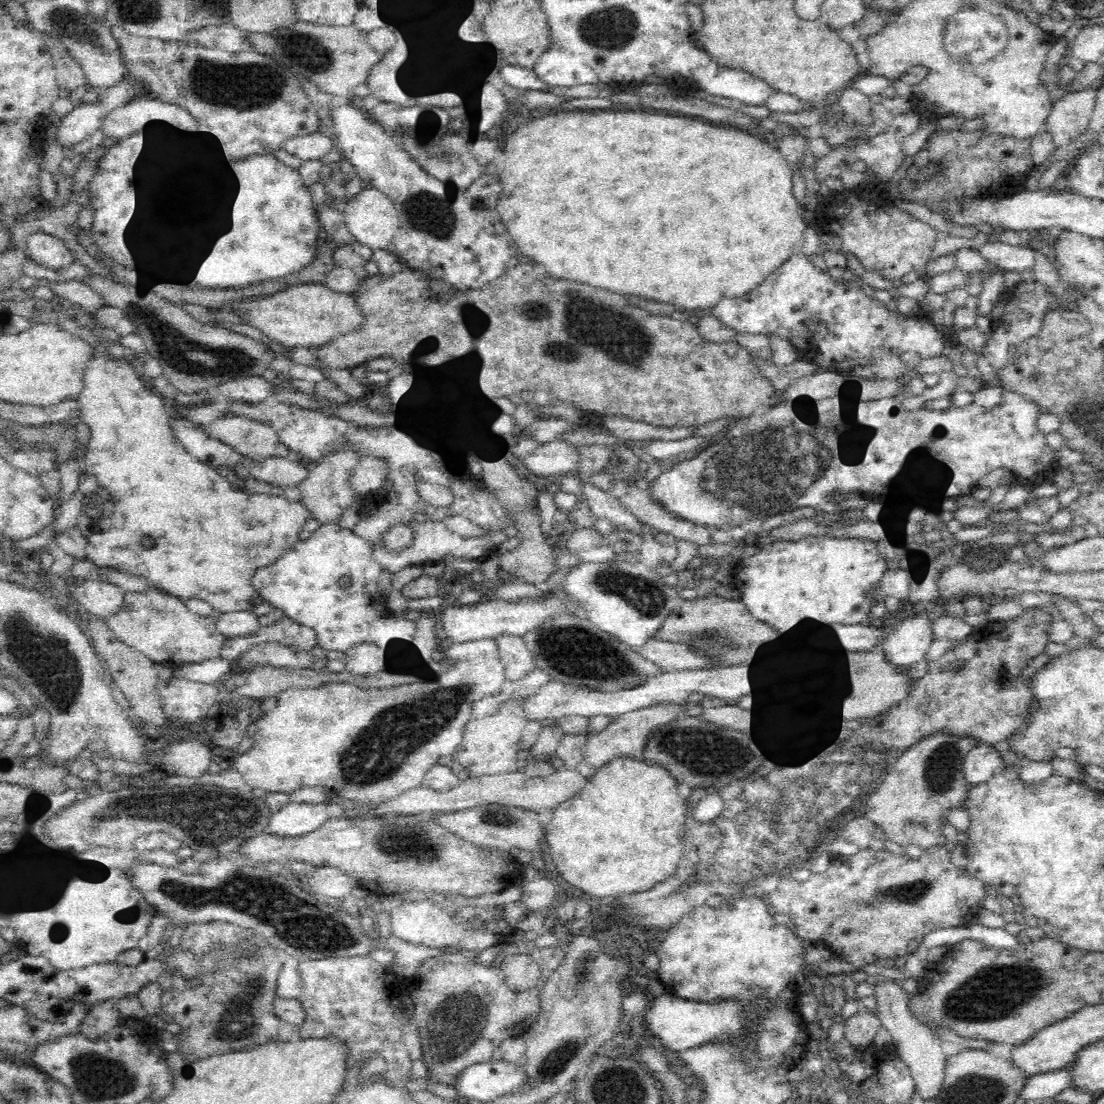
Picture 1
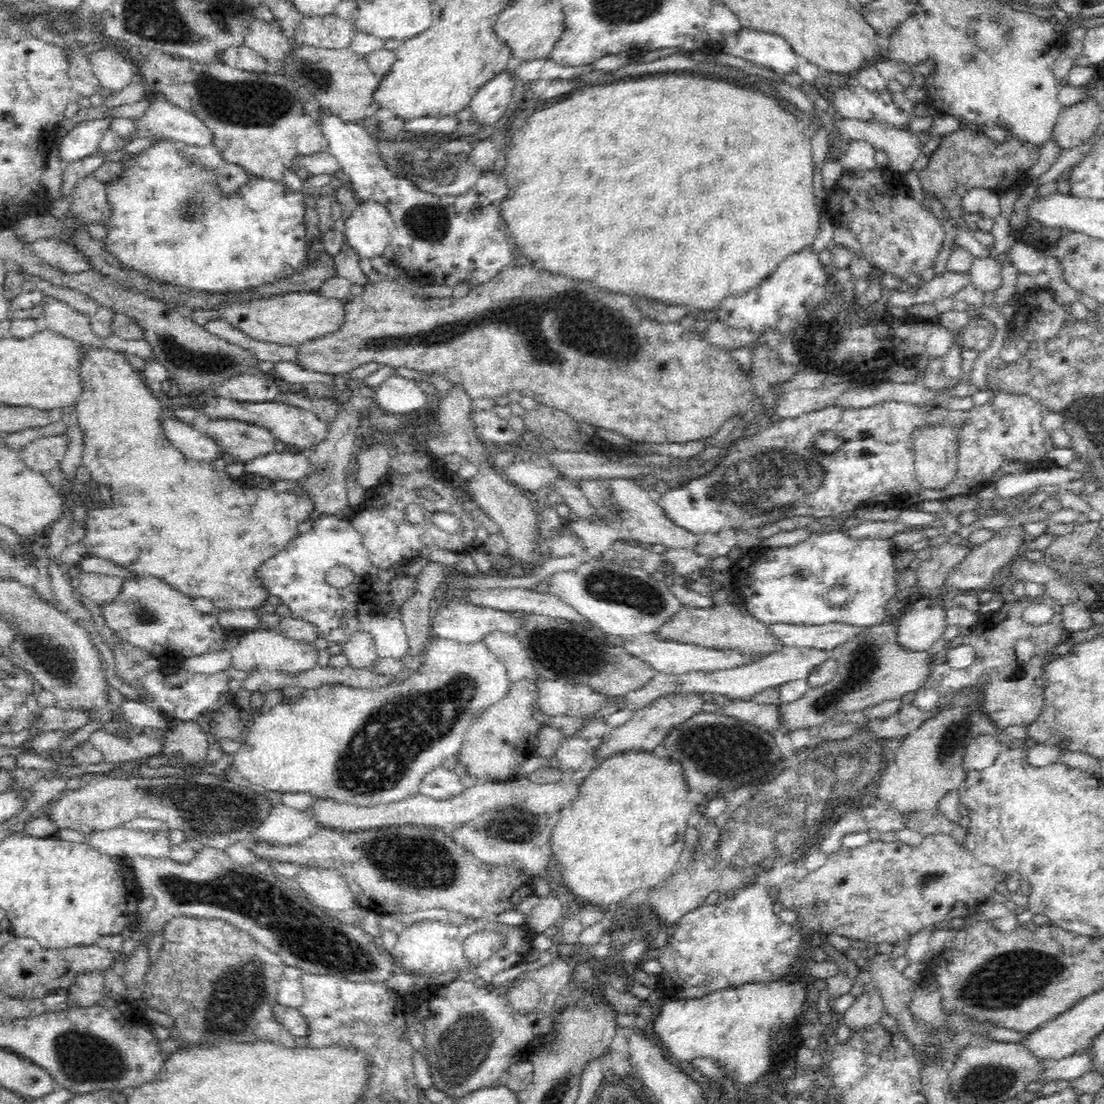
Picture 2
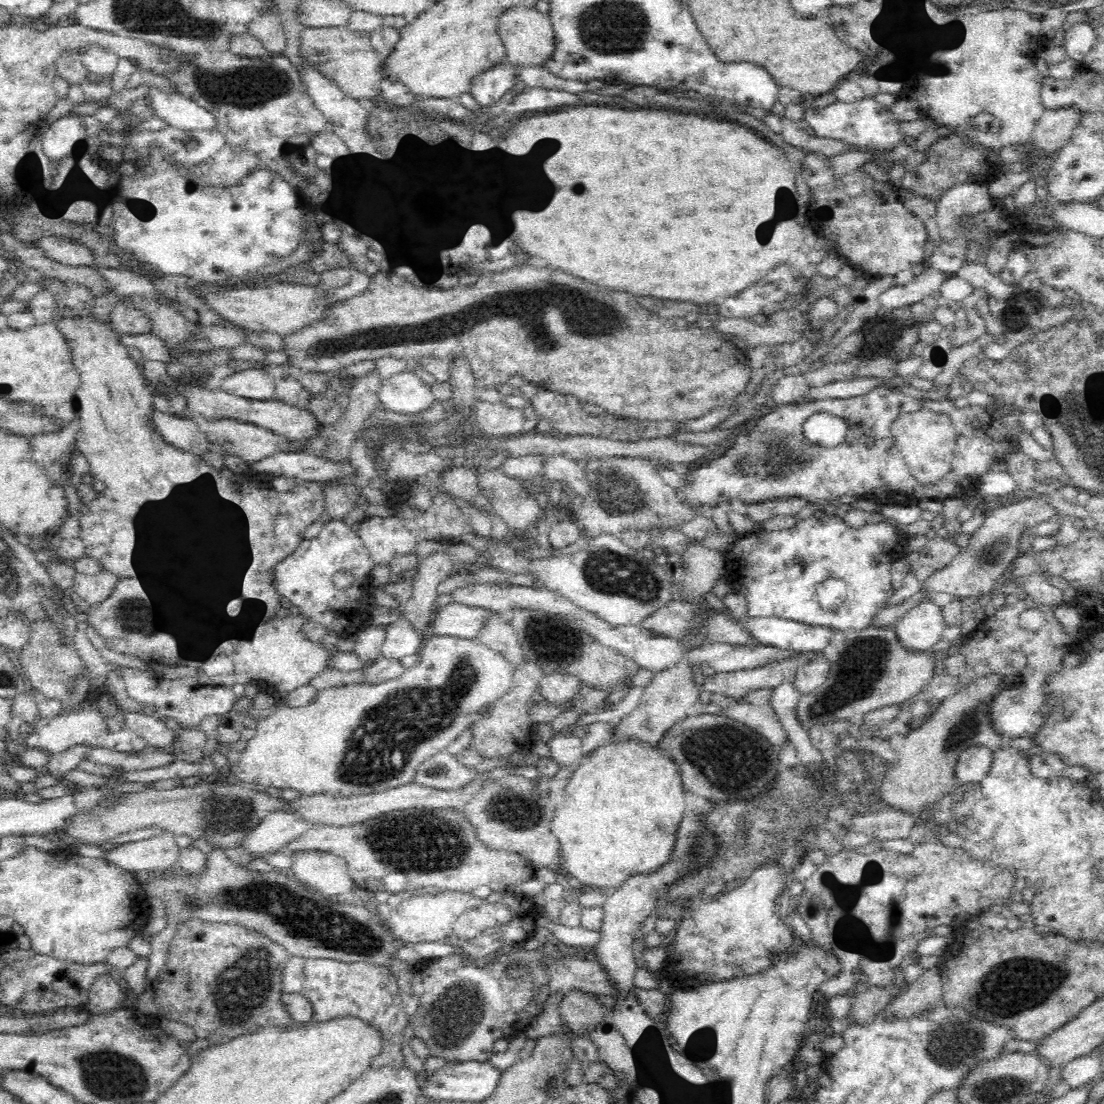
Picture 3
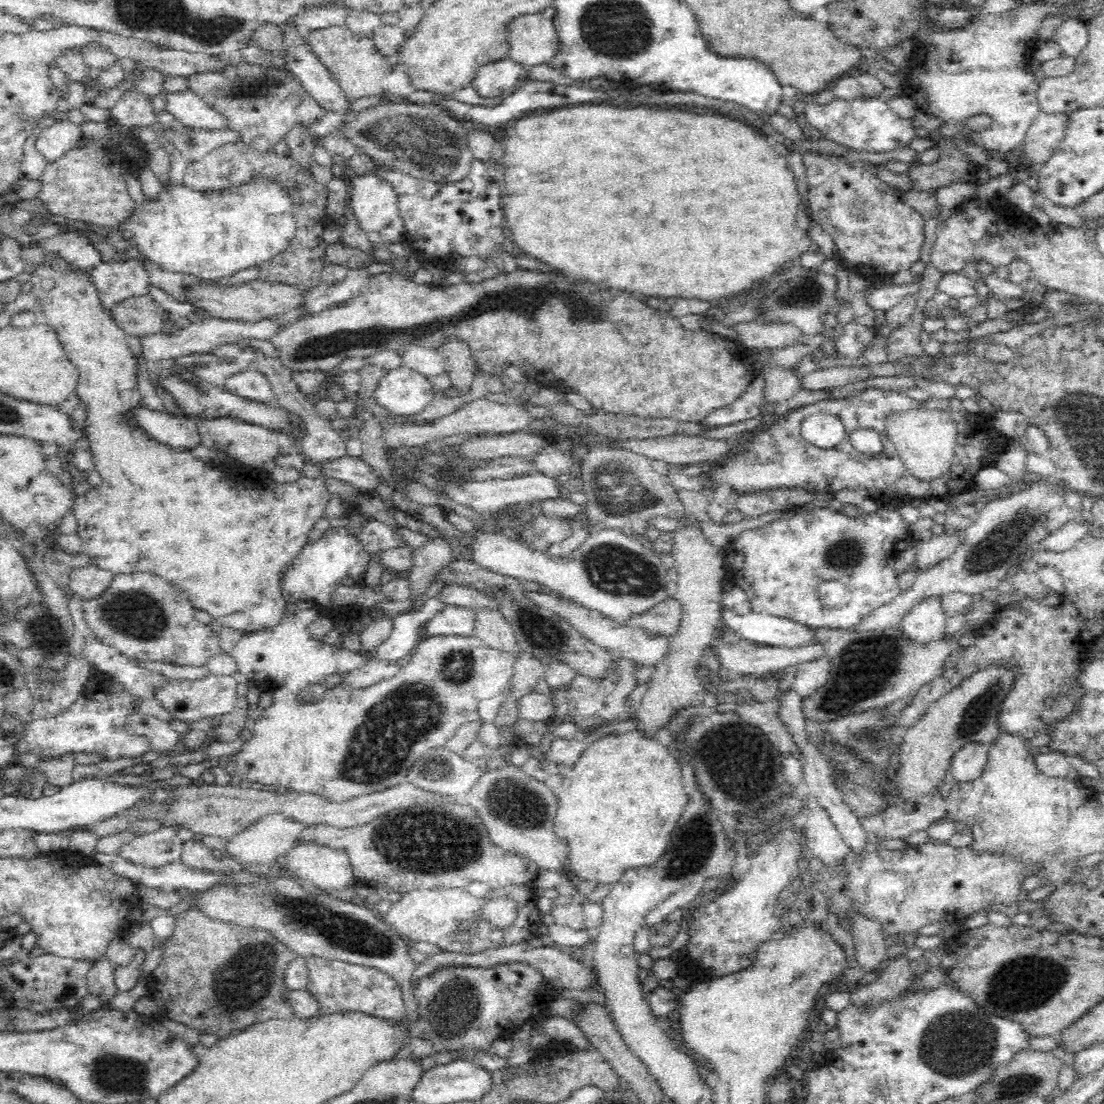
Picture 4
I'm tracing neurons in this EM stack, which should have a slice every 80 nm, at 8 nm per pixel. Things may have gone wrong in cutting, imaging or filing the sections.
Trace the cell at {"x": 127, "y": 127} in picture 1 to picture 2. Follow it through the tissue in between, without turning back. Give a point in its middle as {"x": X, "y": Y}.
{"x": 163, "y": 119}

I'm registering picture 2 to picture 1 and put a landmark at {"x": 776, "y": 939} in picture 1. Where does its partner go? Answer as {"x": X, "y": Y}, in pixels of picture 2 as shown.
{"x": 776, "y": 937}

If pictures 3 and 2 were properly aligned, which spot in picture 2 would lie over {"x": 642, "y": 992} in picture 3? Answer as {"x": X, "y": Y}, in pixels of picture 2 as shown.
{"x": 641, "y": 1003}

